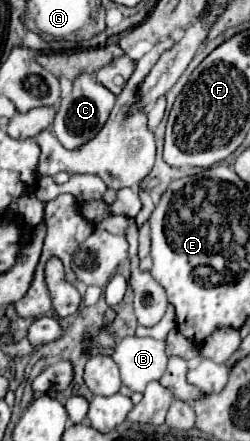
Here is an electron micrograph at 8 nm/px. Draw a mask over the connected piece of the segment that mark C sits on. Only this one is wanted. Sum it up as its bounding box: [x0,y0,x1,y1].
[52,74,116,150]

